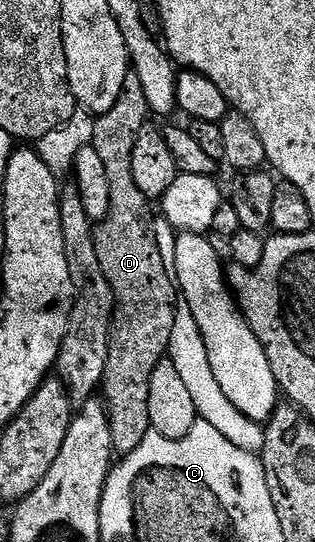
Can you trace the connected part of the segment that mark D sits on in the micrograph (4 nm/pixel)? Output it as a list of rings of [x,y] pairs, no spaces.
[[[131,71],[124,79],[124,87],[120,87],[120,99],[95,120],[98,122],[92,138],[96,155],[108,167],[108,187],[112,191],[108,215],[94,225],[94,242],[104,279],[108,279],[114,292],[114,324],[110,326],[108,363],[100,397],[108,411],[112,443],[118,455],[136,451],[152,432],[148,415],[150,380],[156,363],[169,354],[172,323],[176,323],[176,285],[172,274],[164,271],[164,259],[160,259],[160,247],[156,247],[151,202],[136,187],[132,175],[132,147],[136,147],[136,135],[140,135],[140,127],[147,125],[150,116],[140,79]]]

